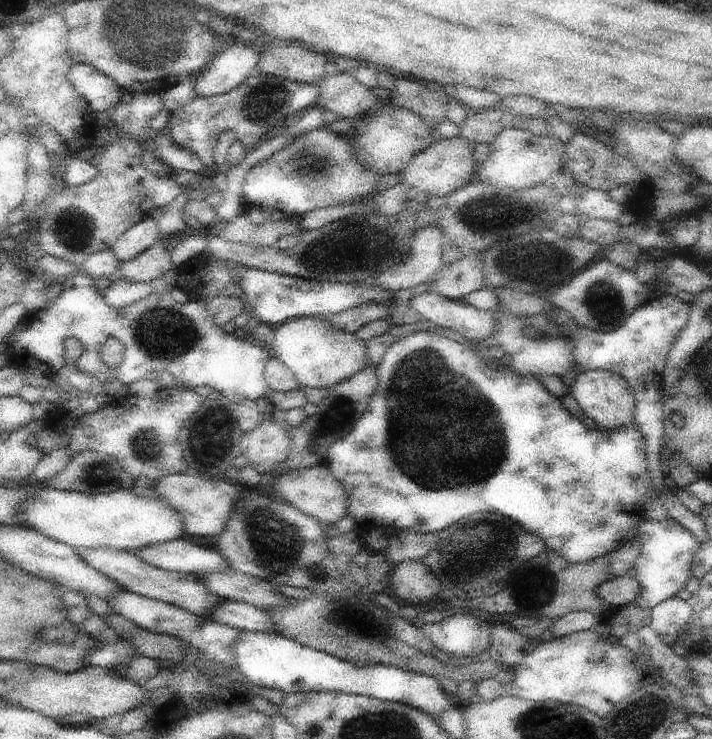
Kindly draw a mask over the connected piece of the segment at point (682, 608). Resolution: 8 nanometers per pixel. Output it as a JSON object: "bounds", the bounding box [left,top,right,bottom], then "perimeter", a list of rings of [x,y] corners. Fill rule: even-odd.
{"bounds":[648,597,693,648],"perimeter":[[[672,597],[652,609],[648,626],[672,648],[678,644],[680,632],[692,620],[693,613],[688,601]]]}

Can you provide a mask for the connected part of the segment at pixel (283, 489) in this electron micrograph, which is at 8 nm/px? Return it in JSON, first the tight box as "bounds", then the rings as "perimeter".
{"bounds":[272,465,348,528],"perimeter":[[[328,465],[284,470],[272,484],[284,500],[294,505],[300,512],[318,518],[326,528],[340,522],[348,514],[348,495],[341,482],[338,482]]]}

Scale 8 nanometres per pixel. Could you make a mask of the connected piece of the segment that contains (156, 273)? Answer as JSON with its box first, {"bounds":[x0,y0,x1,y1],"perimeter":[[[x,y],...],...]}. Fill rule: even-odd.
{"bounds":[117,240,173,282],"perimeter":[[[160,240],[144,254],[138,254],[128,262],[120,262],[117,277],[134,282],[152,282],[164,278],[173,267],[170,255],[170,247]]]}

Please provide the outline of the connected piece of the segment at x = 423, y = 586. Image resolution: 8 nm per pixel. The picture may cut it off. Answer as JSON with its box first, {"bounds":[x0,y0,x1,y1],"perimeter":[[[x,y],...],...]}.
{"bounds":[388,559,442,605],"perimeter":[[[406,559],[395,565],[389,581],[388,588],[402,605],[426,603],[442,591],[440,581],[423,560]]]}

